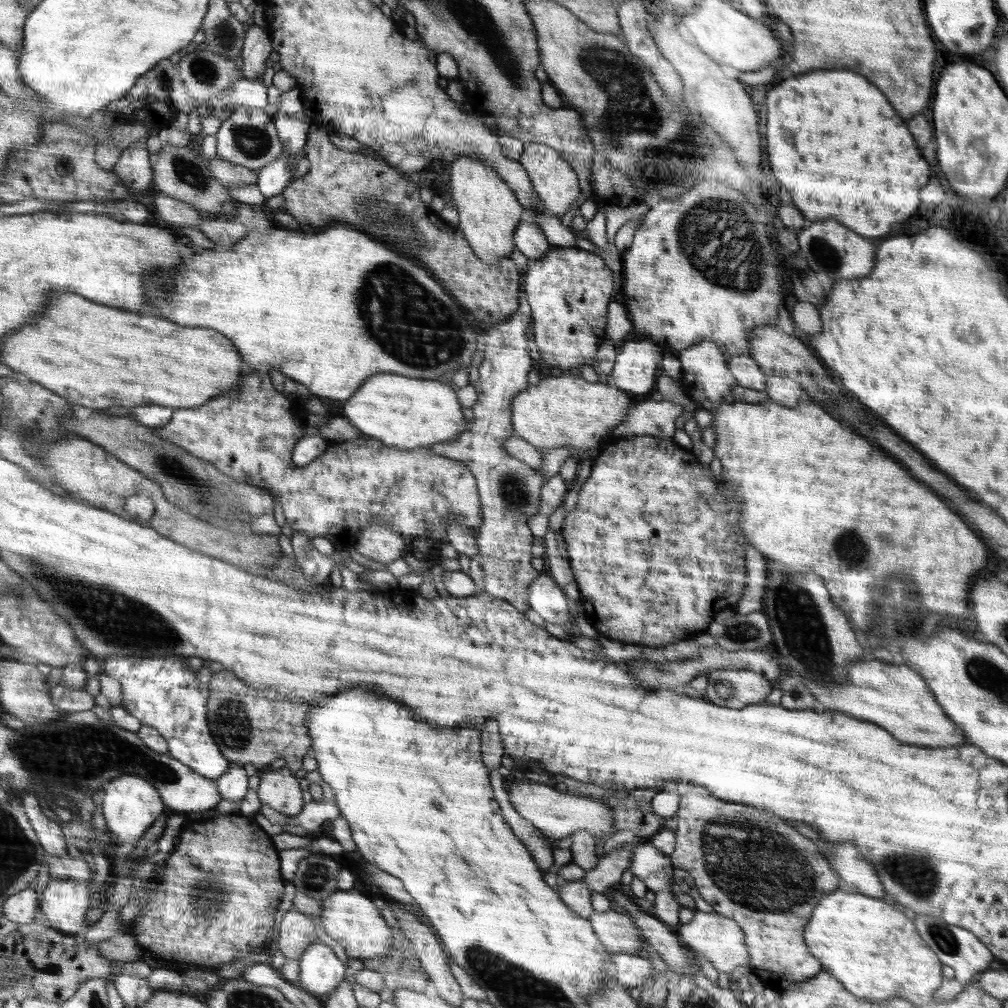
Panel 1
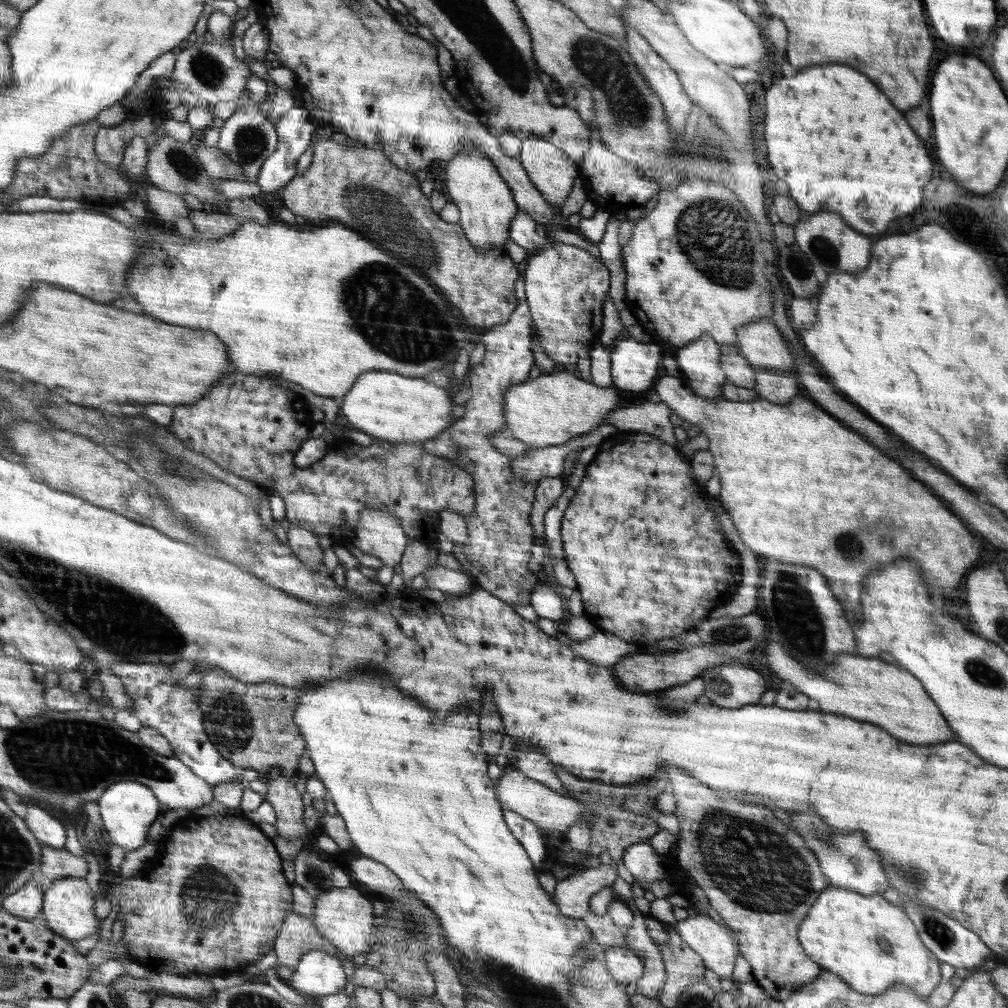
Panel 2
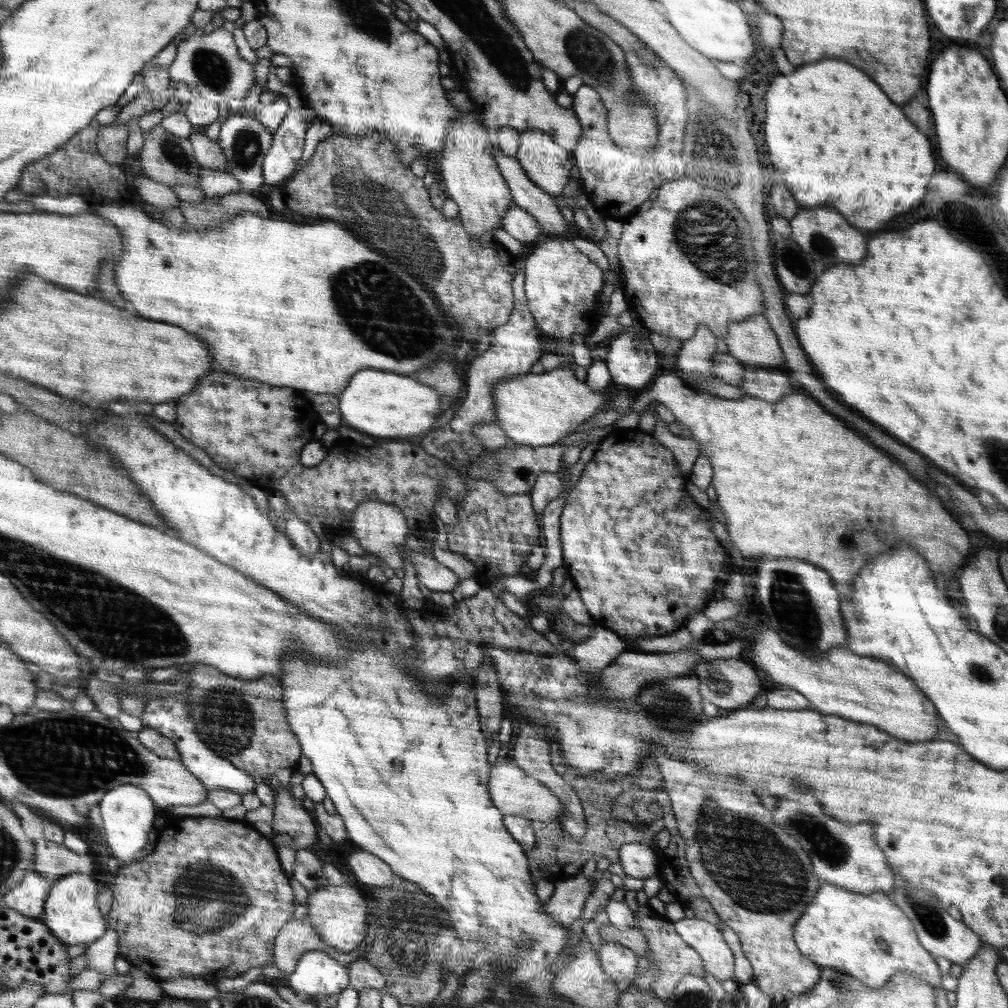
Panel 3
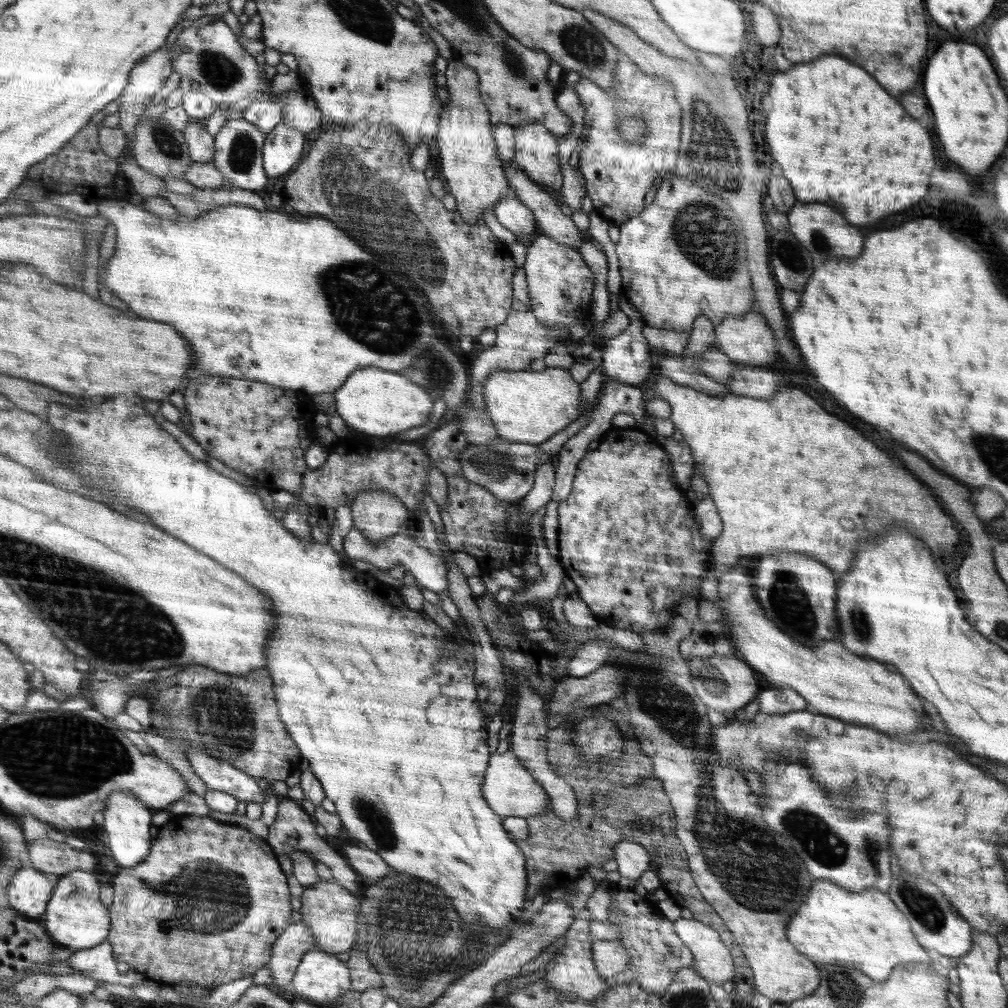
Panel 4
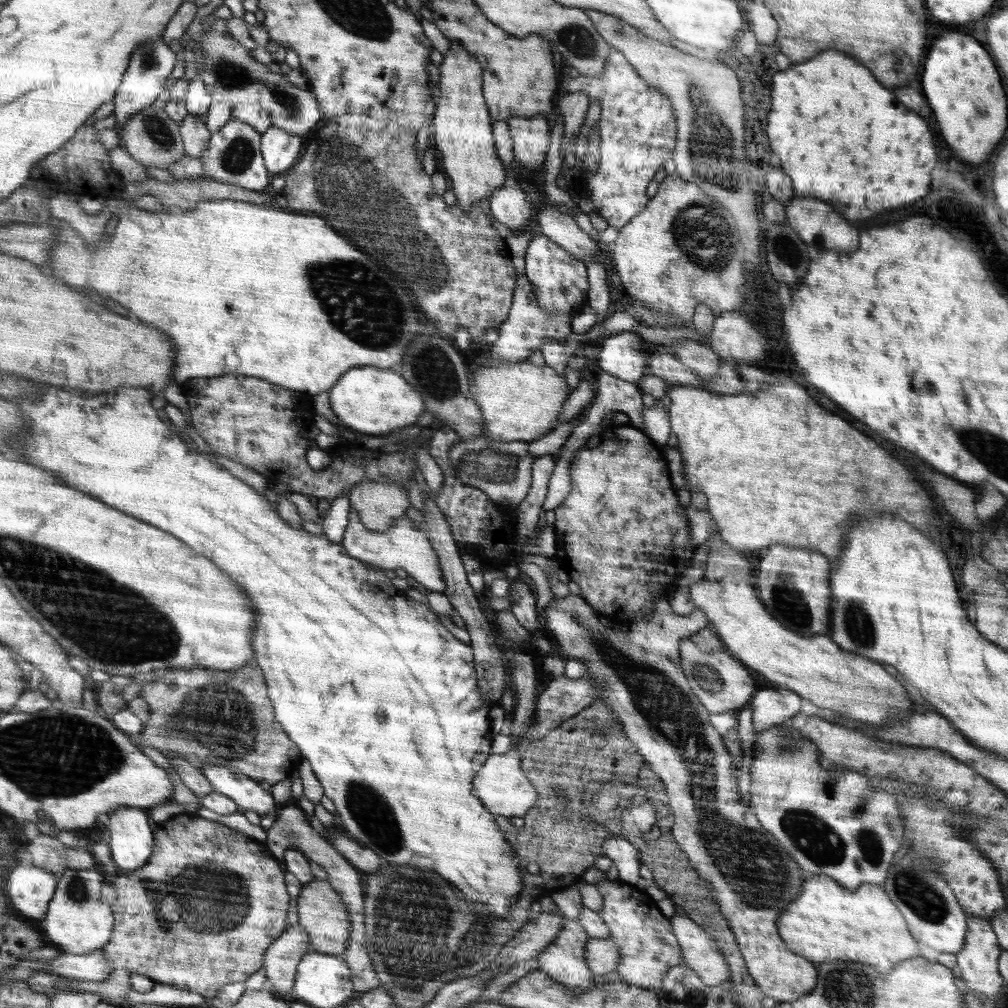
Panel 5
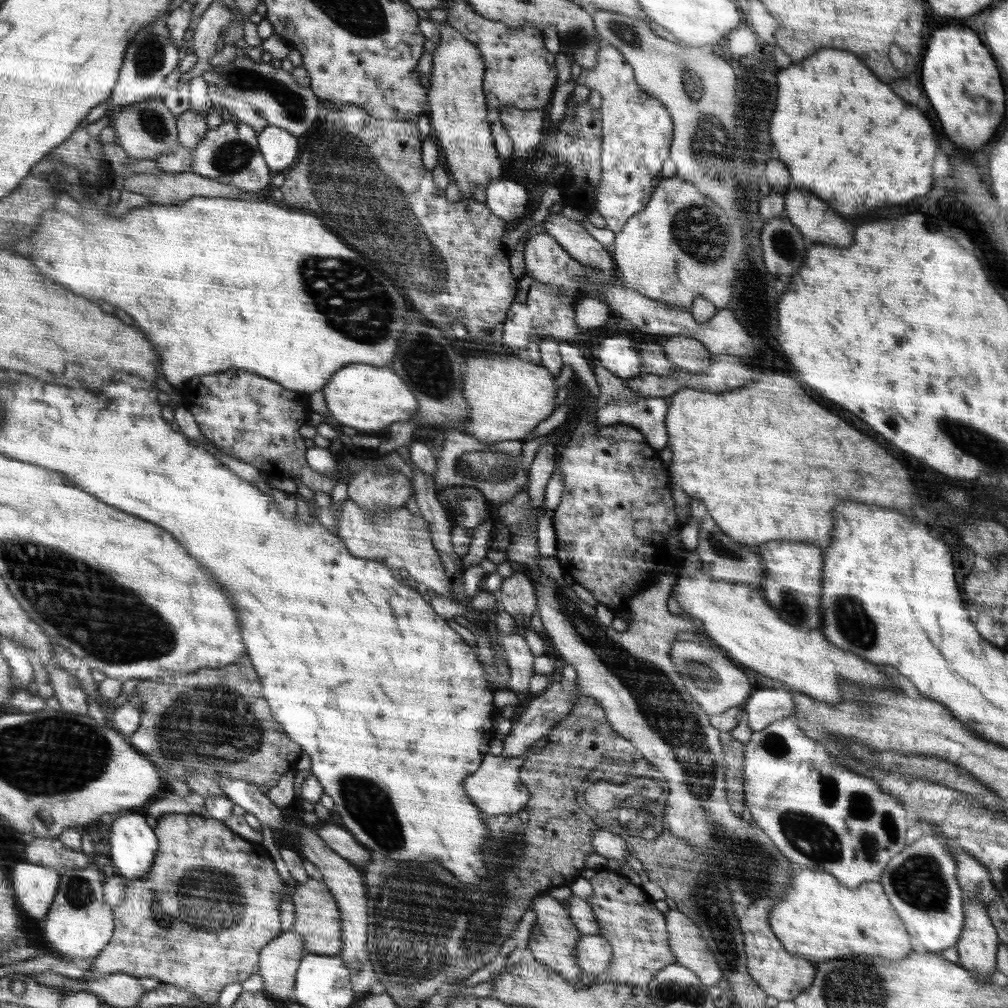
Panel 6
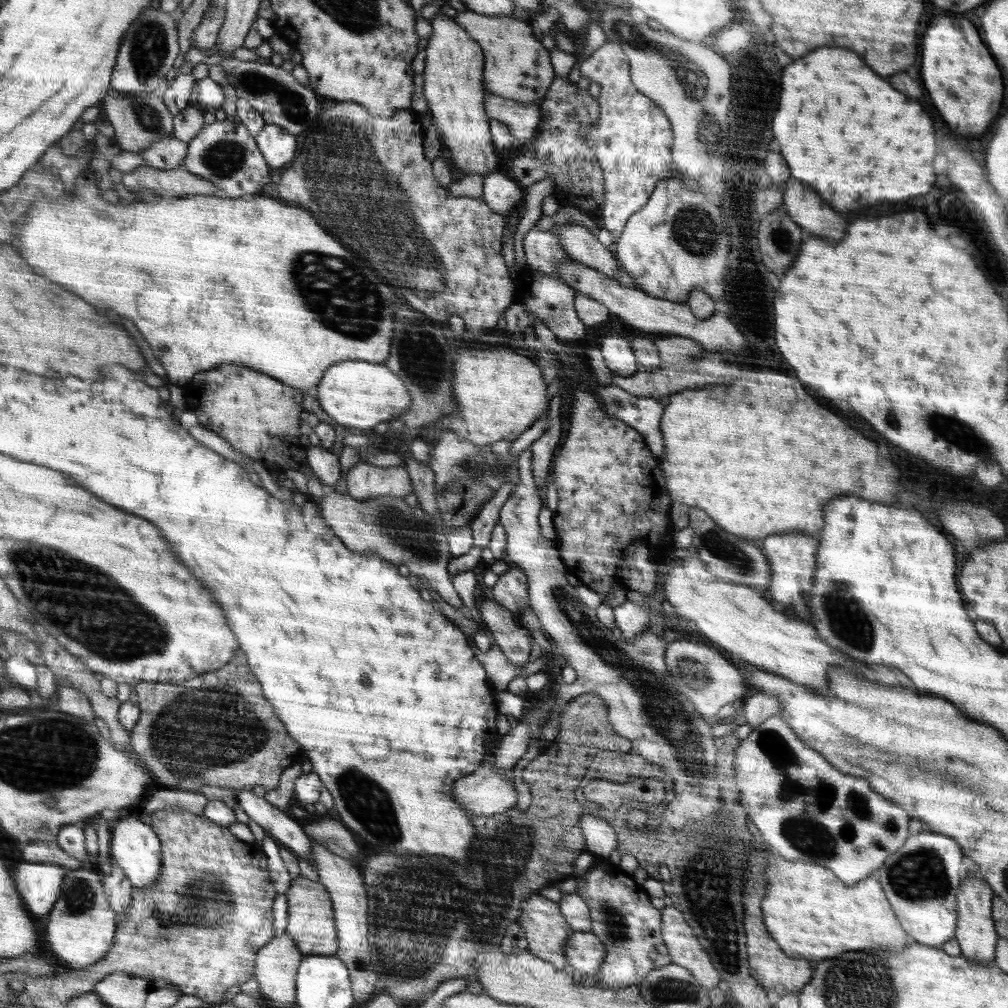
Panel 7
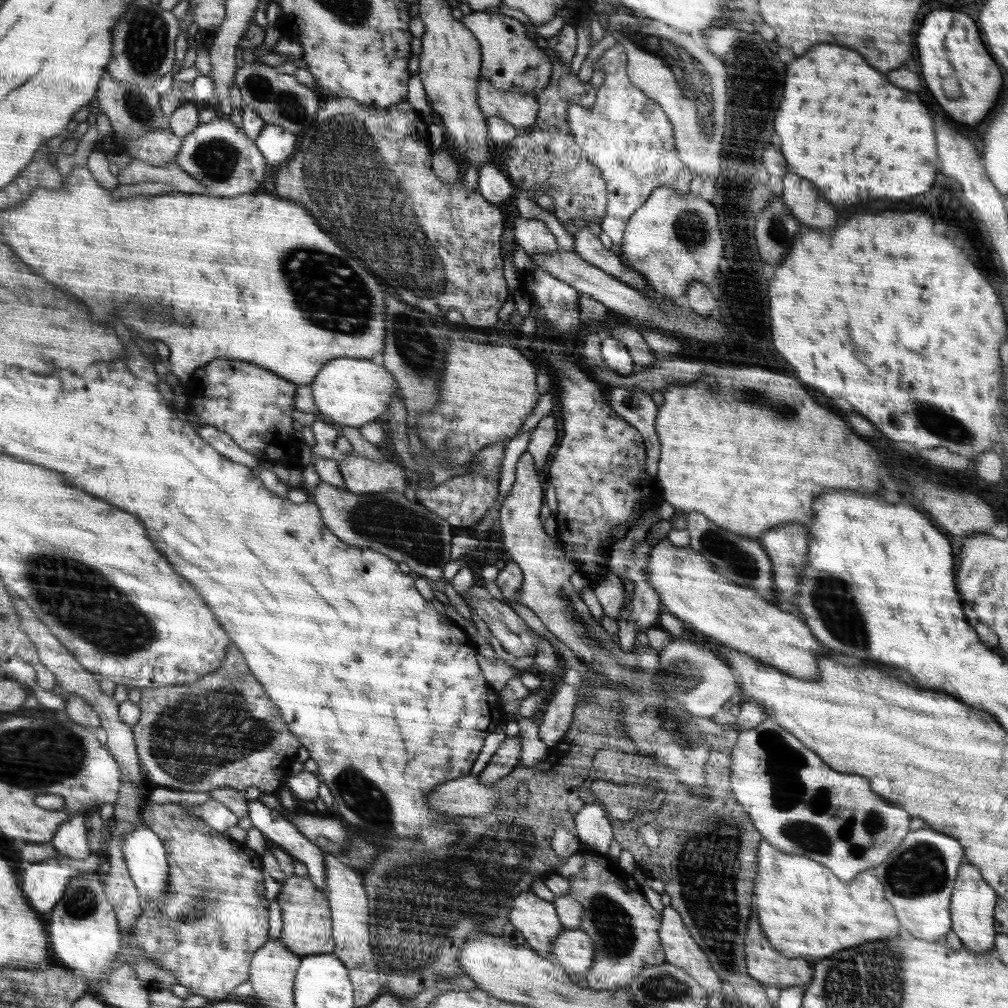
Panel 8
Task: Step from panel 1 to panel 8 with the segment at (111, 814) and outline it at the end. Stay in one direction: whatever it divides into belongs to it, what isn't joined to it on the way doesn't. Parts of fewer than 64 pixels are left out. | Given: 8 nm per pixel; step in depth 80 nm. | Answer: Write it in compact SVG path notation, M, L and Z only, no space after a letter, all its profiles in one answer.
M146 825L133 828L121 846L127 868L141 898L154 900L167 891L169 864L166 849L158 835Z

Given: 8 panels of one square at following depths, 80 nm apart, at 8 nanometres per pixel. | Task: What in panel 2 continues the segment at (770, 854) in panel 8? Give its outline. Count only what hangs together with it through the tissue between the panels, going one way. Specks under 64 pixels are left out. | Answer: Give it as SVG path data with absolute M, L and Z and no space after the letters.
M826 888L812 916L804 920L800 940L816 964L846 980L860 994L882 994L900 982L927 1000L940 983L940 961L924 946L900 904L894 906L884 898L888 900L888 895L864 896L844 888Z

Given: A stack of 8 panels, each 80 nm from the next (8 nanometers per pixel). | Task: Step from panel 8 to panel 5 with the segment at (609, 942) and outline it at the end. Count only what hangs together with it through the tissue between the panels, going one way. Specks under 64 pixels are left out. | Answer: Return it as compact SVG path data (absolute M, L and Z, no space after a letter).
M606 876L596 884L603 896L603 905L599 915L608 926L610 935L616 948L620 951L619 967L617 971L625 983L640 985L642 988L654 990L663 982L663 976L672 967L683 962L683 949L675 937L674 930L670 930L670 918L666 920L650 898L634 890L628 881L619 878L610 880Z

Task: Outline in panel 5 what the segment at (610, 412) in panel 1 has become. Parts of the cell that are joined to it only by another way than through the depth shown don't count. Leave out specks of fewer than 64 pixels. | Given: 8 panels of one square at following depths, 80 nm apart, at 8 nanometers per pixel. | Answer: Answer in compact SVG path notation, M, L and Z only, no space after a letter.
M495 362L494 366L480 368L472 372L472 384L474 388L474 399L482 410L485 422L484 438L492 441L512 442L520 440L530 443L546 436L558 424L558 417L562 410L562 404L566 402L572 390L566 384L564 375L558 374L551 366L532 366L528 362Z

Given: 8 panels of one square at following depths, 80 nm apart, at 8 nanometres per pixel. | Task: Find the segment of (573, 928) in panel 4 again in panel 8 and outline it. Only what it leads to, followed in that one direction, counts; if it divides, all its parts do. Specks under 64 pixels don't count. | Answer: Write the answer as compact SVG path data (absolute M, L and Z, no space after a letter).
M531 891L517 896L509 910L509 920L524 935L526 944L546 959L554 958L553 940L564 930L564 924L558 924L558 917L554 904Z

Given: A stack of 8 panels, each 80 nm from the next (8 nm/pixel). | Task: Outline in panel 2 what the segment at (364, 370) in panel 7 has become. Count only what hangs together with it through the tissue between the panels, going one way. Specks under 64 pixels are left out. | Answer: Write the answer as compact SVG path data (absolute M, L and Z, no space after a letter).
M368 372L356 388L344 397L340 418L346 418L362 433L390 442L424 442L443 434L454 422L450 394L422 378L408 378L396 372Z

